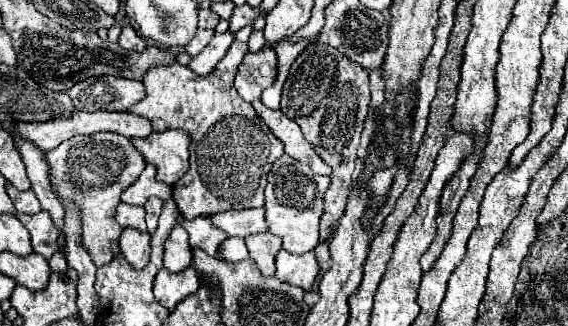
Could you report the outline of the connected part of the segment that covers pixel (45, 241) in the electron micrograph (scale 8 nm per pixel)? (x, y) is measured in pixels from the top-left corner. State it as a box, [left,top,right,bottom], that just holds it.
[16,212,58,260]

